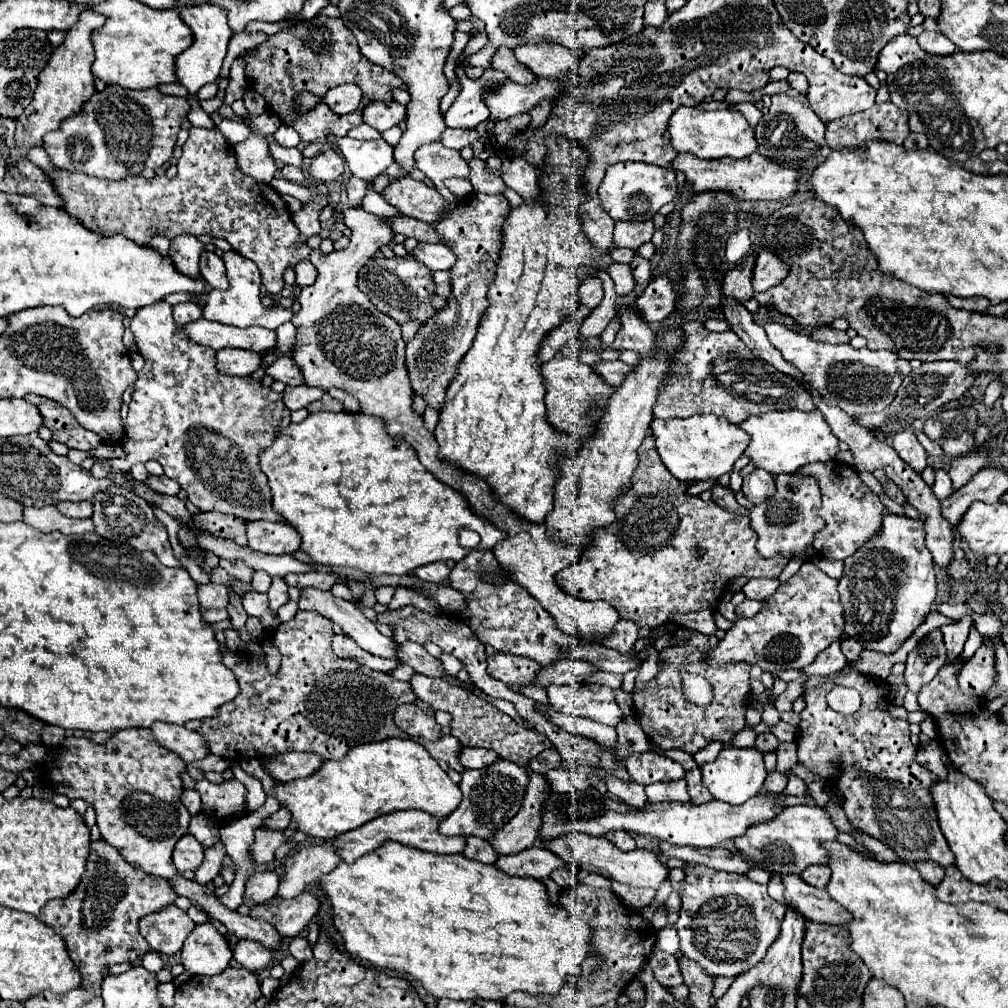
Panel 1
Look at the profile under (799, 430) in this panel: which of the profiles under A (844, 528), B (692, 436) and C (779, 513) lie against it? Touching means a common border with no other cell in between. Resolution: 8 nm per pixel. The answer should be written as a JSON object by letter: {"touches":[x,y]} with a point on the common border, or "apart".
{"A":{"touches":[814,462]},"B":{"touches":[748,436]},"C":{"touches":[785,473]}}

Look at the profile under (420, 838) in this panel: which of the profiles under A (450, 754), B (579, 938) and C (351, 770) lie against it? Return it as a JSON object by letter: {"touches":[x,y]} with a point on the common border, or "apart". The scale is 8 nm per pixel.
{"A":"apart","B":{"touches":[405,845]},"C":{"touches":[388,813]}}

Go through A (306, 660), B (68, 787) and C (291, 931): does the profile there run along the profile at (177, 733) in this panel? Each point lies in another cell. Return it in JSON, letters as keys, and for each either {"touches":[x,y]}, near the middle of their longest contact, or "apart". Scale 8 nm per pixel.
{"A":{"touches":[204,741]},"B":{"touches":[166,748]},"C":"apart"}

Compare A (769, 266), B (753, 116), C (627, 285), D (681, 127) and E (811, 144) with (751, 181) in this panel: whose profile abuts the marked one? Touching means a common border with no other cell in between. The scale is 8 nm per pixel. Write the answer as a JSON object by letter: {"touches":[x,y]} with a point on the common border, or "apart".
{"A":"apart","B":"apart","C":"apart","D":{"touches":[715,158]},"E":{"touches":[776,162]}}

